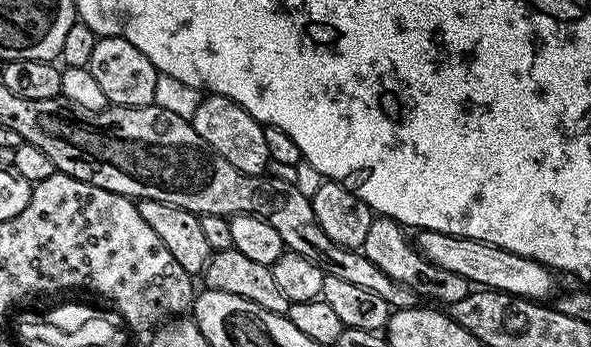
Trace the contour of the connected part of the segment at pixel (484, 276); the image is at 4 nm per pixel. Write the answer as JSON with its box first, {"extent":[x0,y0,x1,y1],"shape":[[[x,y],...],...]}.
{"extent":[414,230,557,302],"shape":[[[420,230],[415,233],[414,243],[418,251],[434,266],[450,270],[450,274],[462,274],[469,285],[477,289],[493,288],[499,292],[509,292],[537,302],[547,301],[555,286],[557,277],[553,269],[534,262],[525,256],[514,254],[490,242],[478,242],[474,238],[462,238],[454,234],[442,234],[438,230]]]}

